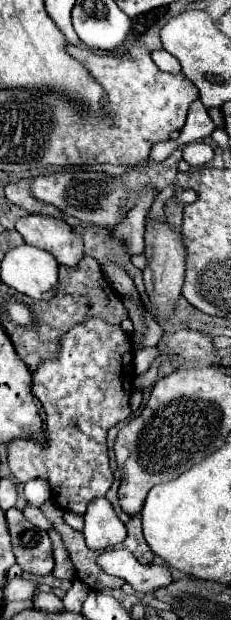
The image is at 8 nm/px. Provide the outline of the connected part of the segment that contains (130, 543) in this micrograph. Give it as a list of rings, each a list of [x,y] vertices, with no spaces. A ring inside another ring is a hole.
[[[133,517],[133,527],[127,527],[127,539],[123,541],[123,549],[129,549],[141,563],[153,561],[153,551],[149,549],[143,533],[141,533],[141,517]]]

